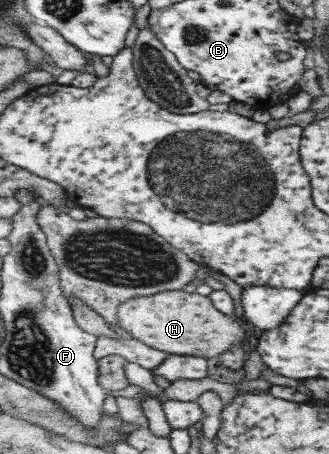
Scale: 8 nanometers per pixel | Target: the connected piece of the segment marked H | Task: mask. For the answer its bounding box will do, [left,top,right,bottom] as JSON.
[118,290,249,360]

